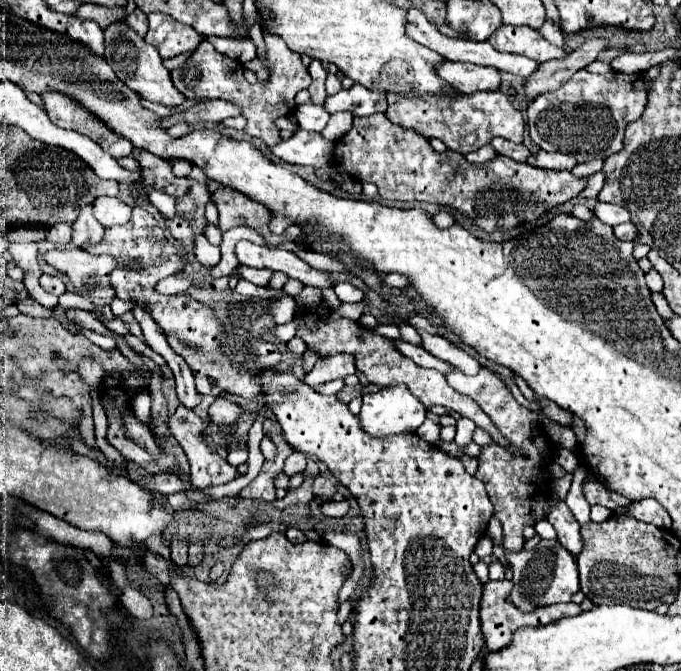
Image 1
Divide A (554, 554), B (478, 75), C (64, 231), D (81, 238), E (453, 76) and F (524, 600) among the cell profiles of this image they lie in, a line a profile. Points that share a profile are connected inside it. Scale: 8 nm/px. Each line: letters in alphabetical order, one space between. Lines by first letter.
A F
B E
C
D

